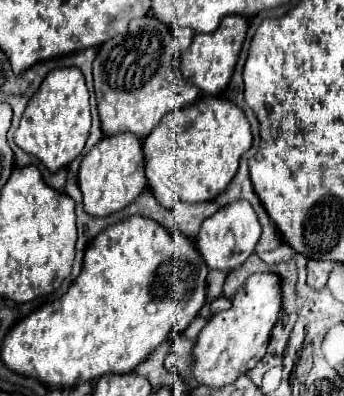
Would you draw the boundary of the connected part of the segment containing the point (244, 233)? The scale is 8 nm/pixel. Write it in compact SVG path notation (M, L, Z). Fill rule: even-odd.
M234 201L232 205L226 205L224 209L216 211L212 217L204 219L196 235L196 249L200 251L200 255L204 257L210 269L228 273L232 269L238 269L254 253L254 247L260 239L260 231L262 227L258 223L252 205L248 205L248 201Z

